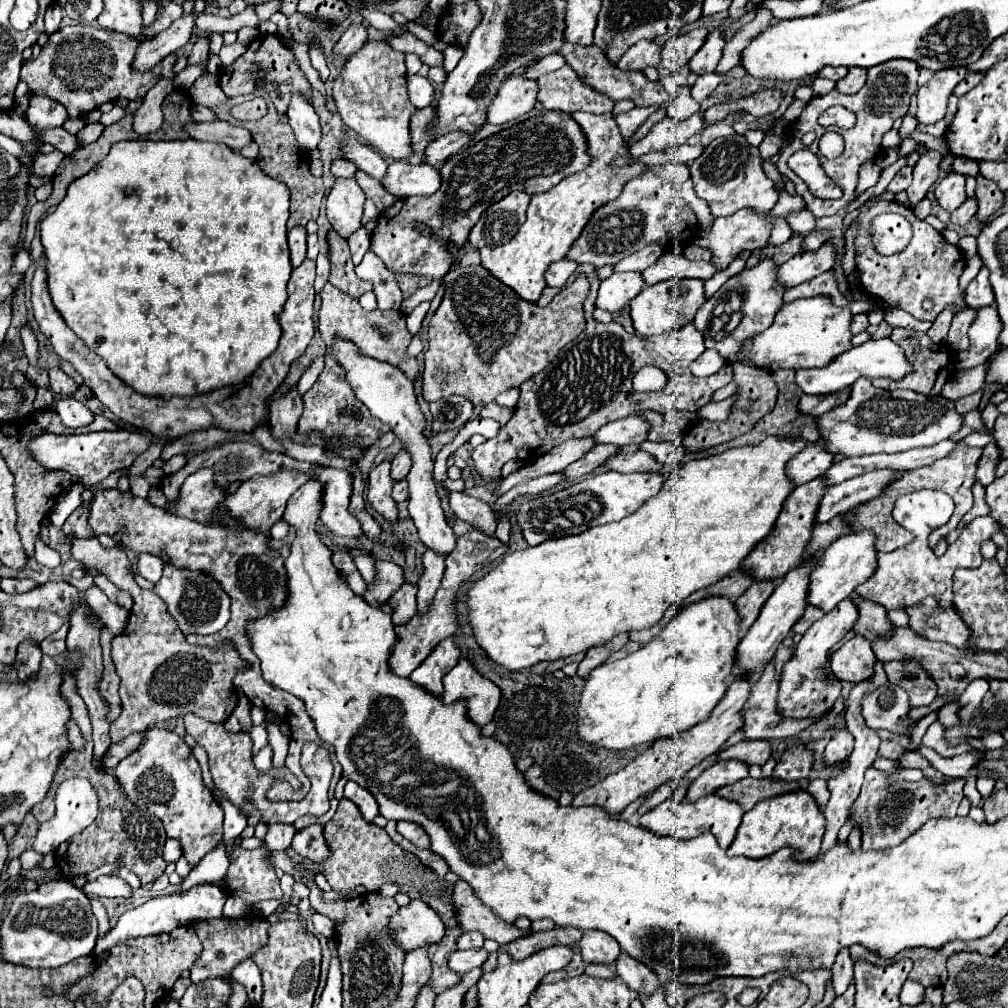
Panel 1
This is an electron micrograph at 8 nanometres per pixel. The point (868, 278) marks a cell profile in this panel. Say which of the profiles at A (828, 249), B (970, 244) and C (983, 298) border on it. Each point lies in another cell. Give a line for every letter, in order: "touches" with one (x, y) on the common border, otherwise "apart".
A: apart
B: touches (961, 252)
C: touches (964, 299)

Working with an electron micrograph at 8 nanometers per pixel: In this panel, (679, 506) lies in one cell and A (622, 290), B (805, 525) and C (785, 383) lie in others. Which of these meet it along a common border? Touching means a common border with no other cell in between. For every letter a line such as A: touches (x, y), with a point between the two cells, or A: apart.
A: apart
B: touches (771, 530)
C: touches (752, 444)

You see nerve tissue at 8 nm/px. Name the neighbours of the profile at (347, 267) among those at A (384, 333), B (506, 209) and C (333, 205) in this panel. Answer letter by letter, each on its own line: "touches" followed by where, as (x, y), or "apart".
A: touches (342, 291)
B: apart
C: touches (339, 234)

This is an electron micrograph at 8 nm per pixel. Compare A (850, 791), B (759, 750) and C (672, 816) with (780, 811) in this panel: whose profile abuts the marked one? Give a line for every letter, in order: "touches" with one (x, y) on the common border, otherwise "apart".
A: touches (823, 832)
B: apart
C: touches (737, 830)

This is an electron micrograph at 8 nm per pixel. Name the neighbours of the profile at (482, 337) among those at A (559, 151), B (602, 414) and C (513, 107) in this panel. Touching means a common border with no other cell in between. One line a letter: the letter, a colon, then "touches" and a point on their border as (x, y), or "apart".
A: touches (449, 254)
B: touches (571, 340)
C: apart

